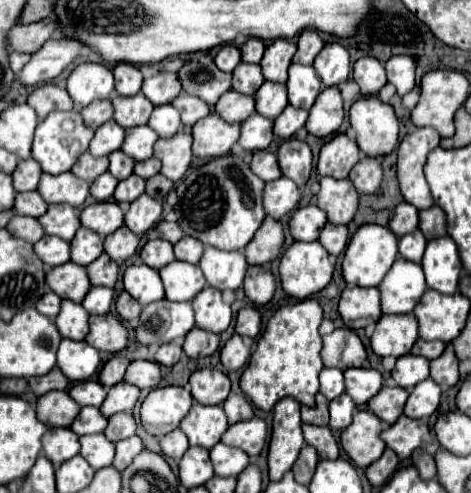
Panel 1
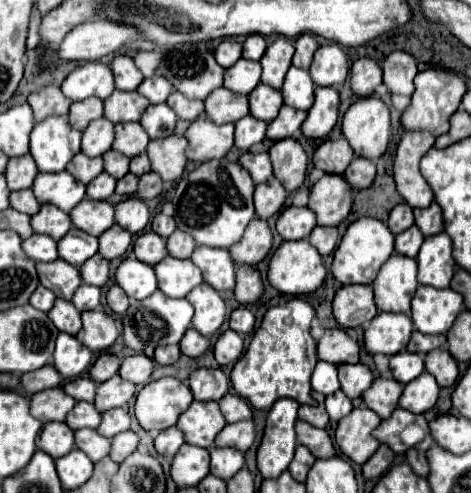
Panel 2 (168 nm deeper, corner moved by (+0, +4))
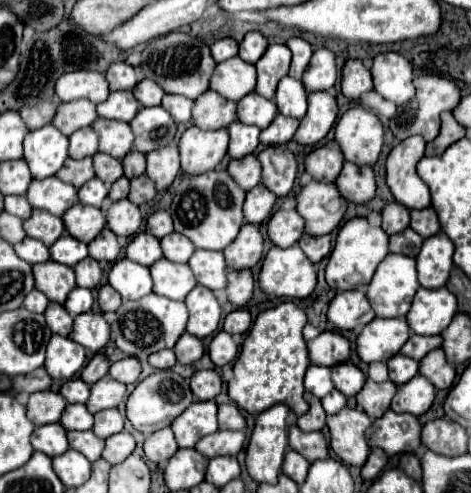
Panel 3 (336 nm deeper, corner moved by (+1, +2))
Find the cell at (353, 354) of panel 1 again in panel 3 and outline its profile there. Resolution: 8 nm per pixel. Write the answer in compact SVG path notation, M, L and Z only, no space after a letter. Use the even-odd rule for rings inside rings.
M321 332L317 338L307 342L309 360L317 366L335 366L351 356L349 340L339 332Z

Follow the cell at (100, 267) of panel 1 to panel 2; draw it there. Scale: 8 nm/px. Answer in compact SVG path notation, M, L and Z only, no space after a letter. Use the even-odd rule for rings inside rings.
M96 254L80 266L80 274L86 284L104 286L108 282L108 260L102 258L100 254Z

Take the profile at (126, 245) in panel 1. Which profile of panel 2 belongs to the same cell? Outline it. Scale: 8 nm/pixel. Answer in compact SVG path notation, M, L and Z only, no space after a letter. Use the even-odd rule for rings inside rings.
M114 224L112 228L108 228L102 236L100 236L100 254L106 258L106 260L114 260L114 258L120 258L128 246L132 244L132 234L124 228L120 228L118 224Z

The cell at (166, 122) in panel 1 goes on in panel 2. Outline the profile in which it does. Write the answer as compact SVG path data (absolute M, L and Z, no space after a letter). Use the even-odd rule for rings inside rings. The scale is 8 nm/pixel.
M152 104L146 108L140 124L148 132L148 136L154 138L166 138L174 132L174 126L178 122L176 112L168 104Z

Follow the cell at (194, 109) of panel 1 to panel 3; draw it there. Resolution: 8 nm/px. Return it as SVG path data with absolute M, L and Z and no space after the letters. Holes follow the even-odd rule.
M165 94L161 106L173 116L173 120L179 122L189 122L191 120L191 108L193 108L193 100L183 98L179 94Z

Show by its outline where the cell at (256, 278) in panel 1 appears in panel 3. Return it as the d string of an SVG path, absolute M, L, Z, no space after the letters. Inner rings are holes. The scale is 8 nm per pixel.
M231 270L227 274L227 298L233 306L243 308L253 294L251 270Z

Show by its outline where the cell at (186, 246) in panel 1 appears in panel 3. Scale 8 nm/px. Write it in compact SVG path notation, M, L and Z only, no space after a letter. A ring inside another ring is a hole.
M179 232L167 234L167 238L161 240L161 248L163 248L163 256L167 256L171 262L187 262L195 252L195 246L191 244L191 240L187 240Z

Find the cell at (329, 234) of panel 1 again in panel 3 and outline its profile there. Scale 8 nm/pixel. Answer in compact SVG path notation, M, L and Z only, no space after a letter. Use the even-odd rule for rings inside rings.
M303 234L301 240L299 240L299 246L305 252L305 256L313 264L317 264L325 256L329 256L329 252L331 252L331 236L309 236L309 234Z

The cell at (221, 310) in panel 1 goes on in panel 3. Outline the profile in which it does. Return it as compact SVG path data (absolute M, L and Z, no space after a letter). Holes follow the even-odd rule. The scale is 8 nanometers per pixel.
M195 286L187 294L187 310L189 310L187 332L191 336L205 338L217 330L221 320L221 306L213 292L207 290L205 286Z

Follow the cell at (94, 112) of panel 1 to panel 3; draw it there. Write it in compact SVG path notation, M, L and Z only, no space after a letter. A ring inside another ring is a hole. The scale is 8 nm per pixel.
M71 100L61 102L57 106L57 114L51 120L51 124L65 136L71 136L75 130L91 126L91 122L97 118L95 104L87 100Z

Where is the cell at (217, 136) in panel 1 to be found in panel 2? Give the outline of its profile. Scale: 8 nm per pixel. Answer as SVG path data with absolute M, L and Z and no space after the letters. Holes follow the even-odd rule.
M208 116L196 118L186 130L186 156L194 162L222 158L234 144L234 124L214 124Z

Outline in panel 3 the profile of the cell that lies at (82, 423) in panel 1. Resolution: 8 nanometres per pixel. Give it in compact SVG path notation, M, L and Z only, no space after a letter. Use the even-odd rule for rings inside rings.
M69 404L63 410L61 424L65 430L89 430L93 426L93 414L89 414L85 404Z

